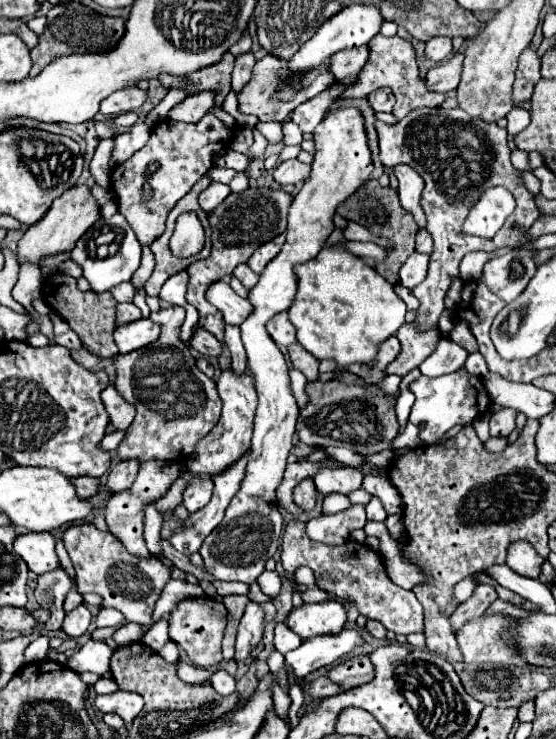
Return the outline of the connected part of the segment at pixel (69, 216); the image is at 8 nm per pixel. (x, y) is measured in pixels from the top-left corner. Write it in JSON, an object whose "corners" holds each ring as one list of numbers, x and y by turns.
{"corners":[[85,184,73,186,71,190,67,190,63,196,59,196,53,202,49,212,39,220,39,224,27,228,27,232,19,240,19,262,29,260,33,264,39,264,39,260,43,256,51,256,51,254,59,254,59,252,67,252,67,250,75,248,77,240,99,218,101,218,101,210,99,210,99,204,95,202,95,198,91,196,91,188,87,188]]}

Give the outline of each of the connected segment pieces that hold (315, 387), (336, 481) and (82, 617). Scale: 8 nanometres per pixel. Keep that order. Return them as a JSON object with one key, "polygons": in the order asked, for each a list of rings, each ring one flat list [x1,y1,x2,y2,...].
{"polygons":[[[313,382,307,384,309,404,299,412,297,436,309,446,343,446,355,454,369,456,393,448,393,440,399,436,399,422,395,414,395,402,399,390,391,400,375,388,363,388,361,384,343,384,343,382]],[[321,468,319,474,315,476,315,486,323,496,331,492,349,494,353,490,359,490,361,484,363,484,363,474,355,468,339,468,339,470]],[[81,604,81,606,77,606,75,610,71,610,71,612,65,616,63,632,65,632,69,638,79,638,79,636,83,636,83,634,87,632,89,622,91,622,91,612]]]}

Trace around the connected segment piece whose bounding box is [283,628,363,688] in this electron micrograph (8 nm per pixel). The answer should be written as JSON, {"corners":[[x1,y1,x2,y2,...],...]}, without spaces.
{"corners":[[343,628,341,634,337,634,337,636,315,636,311,640,303,642,299,648,285,654,283,668,287,674,293,672,293,682,287,676,287,688,303,682,307,674,311,674,323,666,331,666,335,660,339,660,341,656,351,652,361,642,363,640,361,640,359,630,349,630,349,628]]}

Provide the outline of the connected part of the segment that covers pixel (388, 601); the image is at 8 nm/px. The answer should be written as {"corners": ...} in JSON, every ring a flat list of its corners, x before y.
{"corners":[[289,520,281,544,281,564,289,582,295,582,297,568,311,568,315,574,315,586,337,596,339,600,353,602,361,616,381,622,395,634,407,636,411,632,423,632,423,608,419,600,411,590,403,590,391,582,379,552,375,552,367,544,359,544,355,540,347,540,339,546,315,542,307,536,303,520]]}

